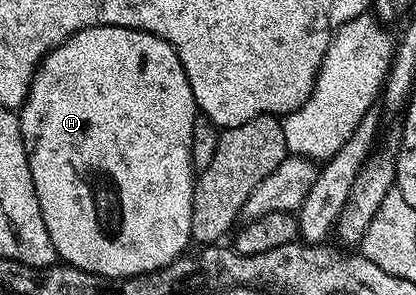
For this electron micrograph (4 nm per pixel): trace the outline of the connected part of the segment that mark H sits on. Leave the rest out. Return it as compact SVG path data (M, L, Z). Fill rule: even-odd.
M90 26L78 30L60 46L52 48L35 69L27 99L18 111L19 127L29 160L29 172L33 172L33 188L37 192L37 204L41 204L41 220L45 220L45 232L53 240L56 255L66 265L76 266L85 272L93 272L102 278L128 278L148 274L168 266L173 260L184 257L191 237L191 213L195 195L196 171L191 169L189 144L193 140L193 124L197 107L193 88L185 76L185 68L177 52L165 40L144 30L124 26Z

